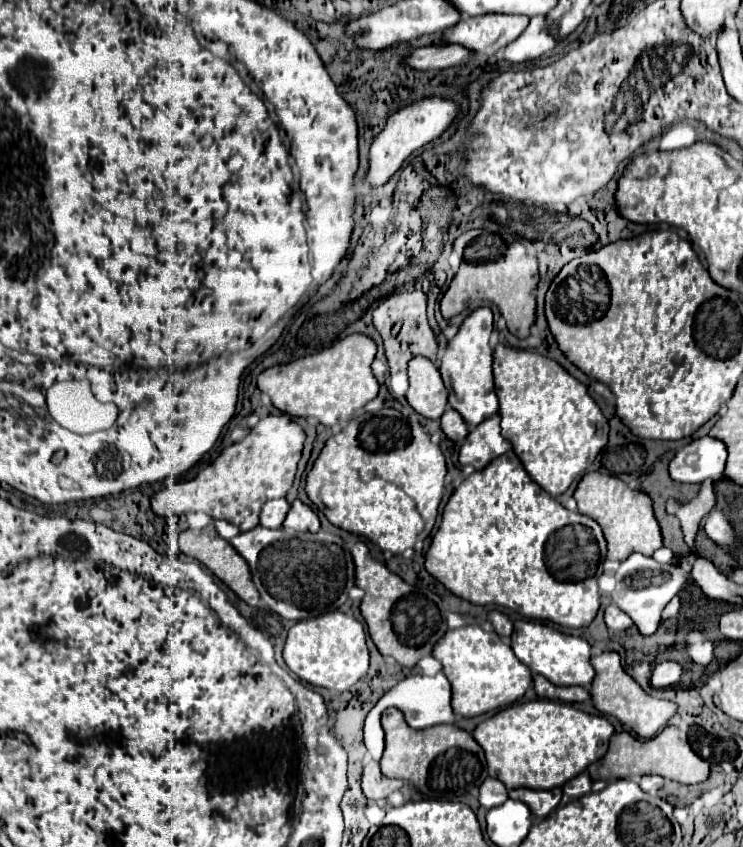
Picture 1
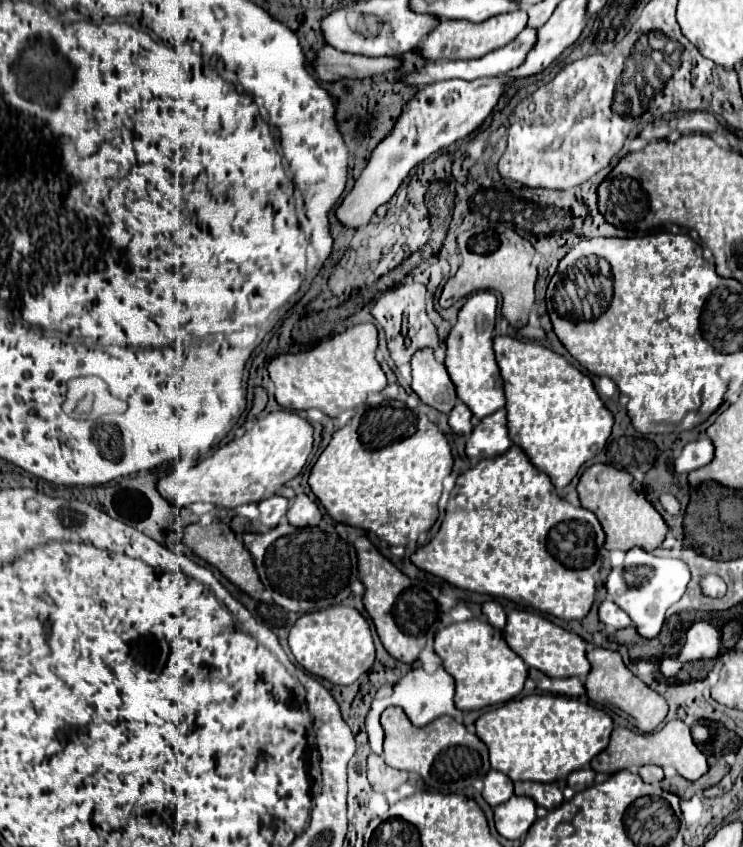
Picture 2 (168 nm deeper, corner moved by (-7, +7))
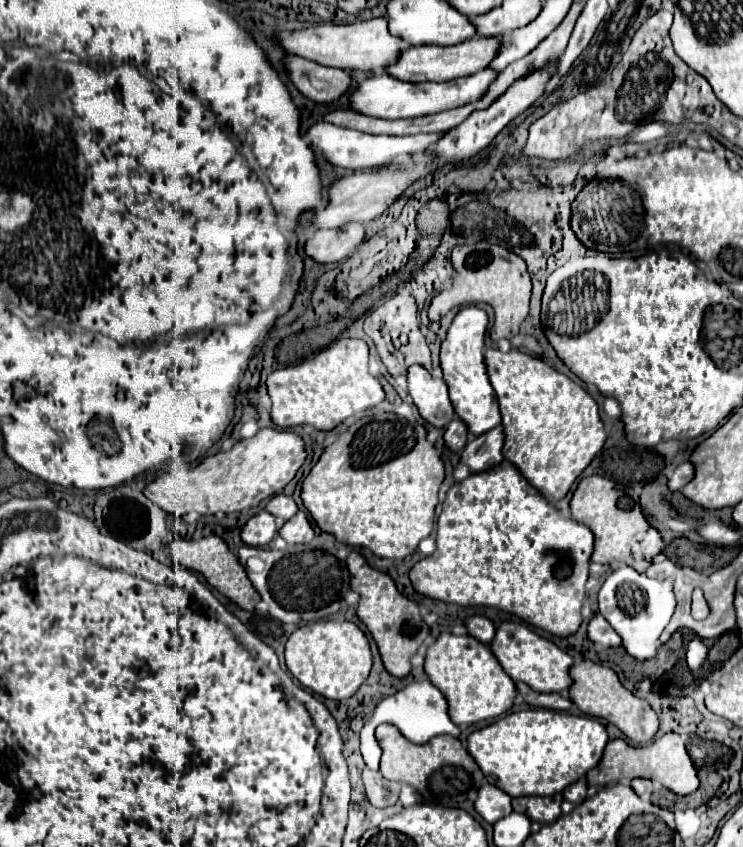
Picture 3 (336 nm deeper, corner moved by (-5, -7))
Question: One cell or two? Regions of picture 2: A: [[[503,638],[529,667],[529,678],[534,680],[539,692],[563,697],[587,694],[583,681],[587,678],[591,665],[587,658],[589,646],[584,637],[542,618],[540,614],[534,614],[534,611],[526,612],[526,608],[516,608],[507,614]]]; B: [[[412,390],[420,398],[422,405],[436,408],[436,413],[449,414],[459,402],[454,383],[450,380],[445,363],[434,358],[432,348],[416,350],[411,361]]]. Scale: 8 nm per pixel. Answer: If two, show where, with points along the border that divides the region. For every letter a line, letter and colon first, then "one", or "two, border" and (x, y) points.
A: two, border (529, 669), (536, 668), (549, 677), (574, 676), (583, 680)
B: one

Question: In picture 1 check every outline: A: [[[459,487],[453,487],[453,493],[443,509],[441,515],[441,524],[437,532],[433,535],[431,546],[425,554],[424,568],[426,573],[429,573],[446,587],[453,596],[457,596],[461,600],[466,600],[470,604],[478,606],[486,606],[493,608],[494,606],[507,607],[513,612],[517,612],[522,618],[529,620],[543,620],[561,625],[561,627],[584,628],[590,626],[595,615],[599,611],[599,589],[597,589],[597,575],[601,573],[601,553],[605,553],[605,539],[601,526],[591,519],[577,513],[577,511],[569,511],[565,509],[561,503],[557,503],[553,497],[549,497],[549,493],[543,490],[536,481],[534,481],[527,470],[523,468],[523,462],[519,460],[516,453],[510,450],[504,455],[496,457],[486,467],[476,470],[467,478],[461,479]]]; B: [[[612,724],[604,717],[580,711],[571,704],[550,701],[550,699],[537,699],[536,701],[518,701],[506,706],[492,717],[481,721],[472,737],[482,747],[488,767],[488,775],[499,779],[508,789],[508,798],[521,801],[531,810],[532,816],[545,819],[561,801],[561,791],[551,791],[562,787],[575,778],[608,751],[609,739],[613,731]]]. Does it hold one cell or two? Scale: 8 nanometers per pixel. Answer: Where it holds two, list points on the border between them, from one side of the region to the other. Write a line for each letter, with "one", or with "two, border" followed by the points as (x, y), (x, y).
A: one
B: two, border (508, 790), (521, 786), (550, 790)

